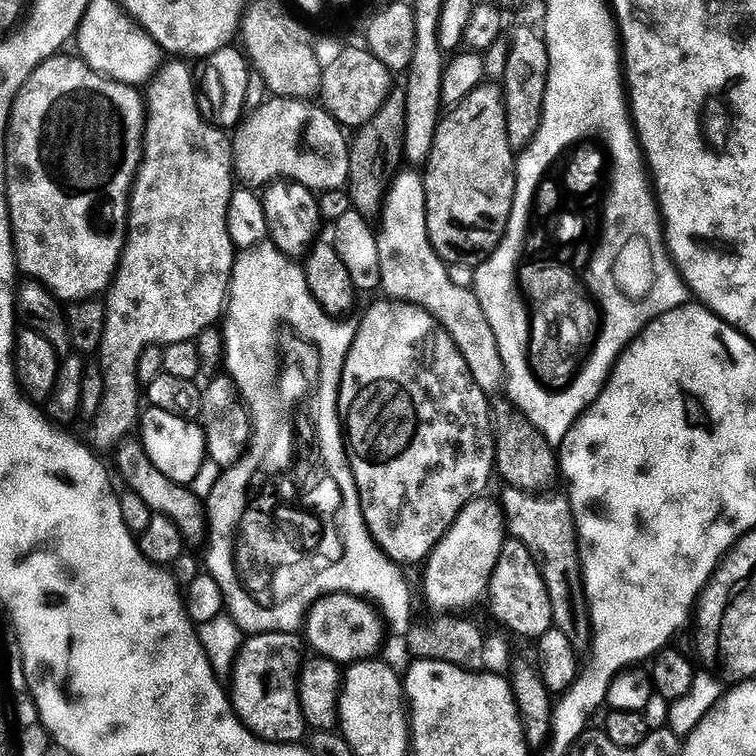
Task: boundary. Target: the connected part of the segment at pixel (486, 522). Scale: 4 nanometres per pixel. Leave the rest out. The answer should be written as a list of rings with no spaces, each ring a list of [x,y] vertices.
[[[488,499],[475,500],[460,512],[450,531],[437,542],[423,565],[424,596],[430,607],[444,612],[440,614],[456,614],[459,608],[468,608],[485,599],[506,539],[506,521],[501,505]]]

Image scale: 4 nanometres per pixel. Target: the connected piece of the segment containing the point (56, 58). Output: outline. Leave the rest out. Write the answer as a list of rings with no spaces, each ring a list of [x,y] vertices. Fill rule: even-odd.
[[[57,54],[44,60],[34,74],[24,84],[24,89],[16,95],[10,121],[10,147],[8,149],[8,217],[12,220],[12,242],[16,249],[16,267],[27,279],[45,284],[61,302],[91,300],[107,293],[112,287],[124,243],[128,241],[128,202],[132,198],[132,184],[140,159],[144,157],[144,121],[146,100],[130,84],[120,84],[116,80],[98,74],[85,61],[75,55]]]

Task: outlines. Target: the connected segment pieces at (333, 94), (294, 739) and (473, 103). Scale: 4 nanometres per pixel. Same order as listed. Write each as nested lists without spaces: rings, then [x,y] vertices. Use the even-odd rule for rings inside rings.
[[[342,47],[342,54],[333,64],[324,68],[318,93],[319,103],[329,117],[337,120],[345,129],[359,130],[386,102],[394,87],[394,73],[382,64],[367,47]]]
[[[258,633],[256,635],[249,635],[245,639],[244,645],[240,648],[240,653],[236,659],[236,665],[232,671],[232,679],[230,681],[230,699],[232,701],[232,709],[236,712],[236,717],[248,727],[255,736],[260,740],[269,740],[272,744],[300,744],[301,741],[309,735],[310,729],[308,723],[304,721],[302,714],[302,706],[300,705],[300,670],[304,666],[306,659],[306,644],[297,633]]]
[[[487,86],[476,87],[473,92],[459,104],[459,107],[451,109],[451,111],[441,119],[440,124],[437,126],[436,137],[433,139],[432,151],[426,161],[428,172],[425,171],[423,173],[430,242],[434,246],[434,250],[437,254],[440,255],[441,260],[447,265],[466,263],[476,266],[489,254],[495,252],[508,229],[510,214],[512,213],[512,207],[514,206],[514,198],[516,197],[516,161],[518,156],[517,153],[512,150],[510,138],[507,136],[507,110],[504,106],[504,97],[497,89],[496,93],[494,89],[486,87]]]

